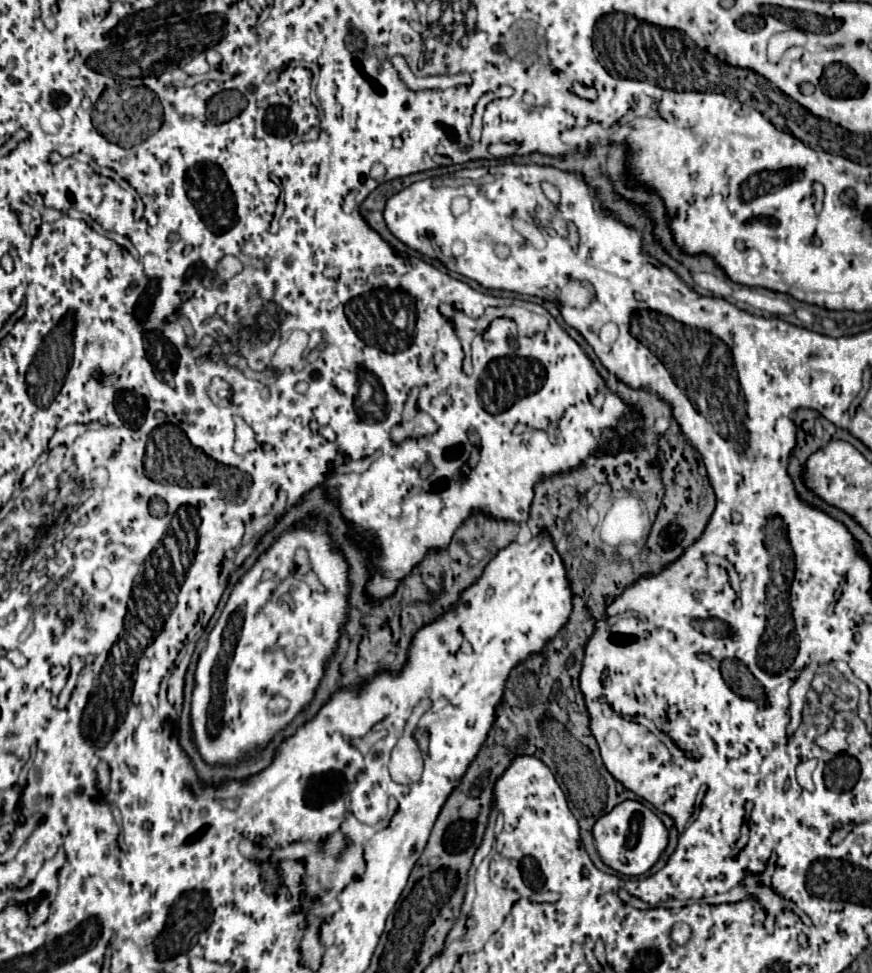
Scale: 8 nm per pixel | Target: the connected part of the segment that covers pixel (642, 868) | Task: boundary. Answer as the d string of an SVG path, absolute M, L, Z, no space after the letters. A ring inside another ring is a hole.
M624 800L606 816L600 816L592 828L592 834L602 862L626 876L648 872L668 844L668 834L662 820L638 800Z

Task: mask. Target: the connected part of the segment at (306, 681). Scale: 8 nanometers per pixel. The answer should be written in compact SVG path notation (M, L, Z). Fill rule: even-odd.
M308 518L302 526L294 528L292 532L280 536L280 538L270 546L270 550L264 552L264 554L258 558L258 562L242 576L242 580L240 580L240 582L236 584L236 588L232 590L232 596L230 596L226 608L222 610L222 616L220 616L218 624L216 624L214 630L210 632L206 650L200 654L198 668L196 668L196 688L194 688L194 692L192 692L192 710L190 710L190 714L192 714L192 728L194 728L196 746L198 746L200 754L202 754L202 758L204 758L208 764L238 764L240 758L242 758L244 754L252 754L252 752L256 752L258 748L266 746L266 744L270 742L270 738L272 738L280 728L284 728L284 726L312 700L314 690L316 690L316 686L318 686L318 682L320 682L320 678L322 678L324 664L330 660L330 656L332 656L334 650L336 650L336 640L338 640L338 636L340 636L338 630L340 630L340 626L346 622L346 616L348 616L348 604L346 604L346 600L344 600L346 594L348 594L348 564L346 564L346 560L344 560L344 554L338 552L338 550L334 550L334 542L332 542L332 538L328 538L326 524L324 524L322 520L312 520L312 518ZM302 546L304 546L304 548L308 550L308 554L310 554L310 564L312 564L312 568L318 570L316 576L318 576L318 582L320 582L320 590L312 590L312 588L300 578L300 574L298 574L296 550L302 548ZM278 684L296 684L296 686L292 688L292 692L280 692L282 696L288 698L288 710L286 710L286 712L280 712L280 714L272 714L272 710L268 710L266 704L268 704L270 692L272 692L272 690L278 692Z

